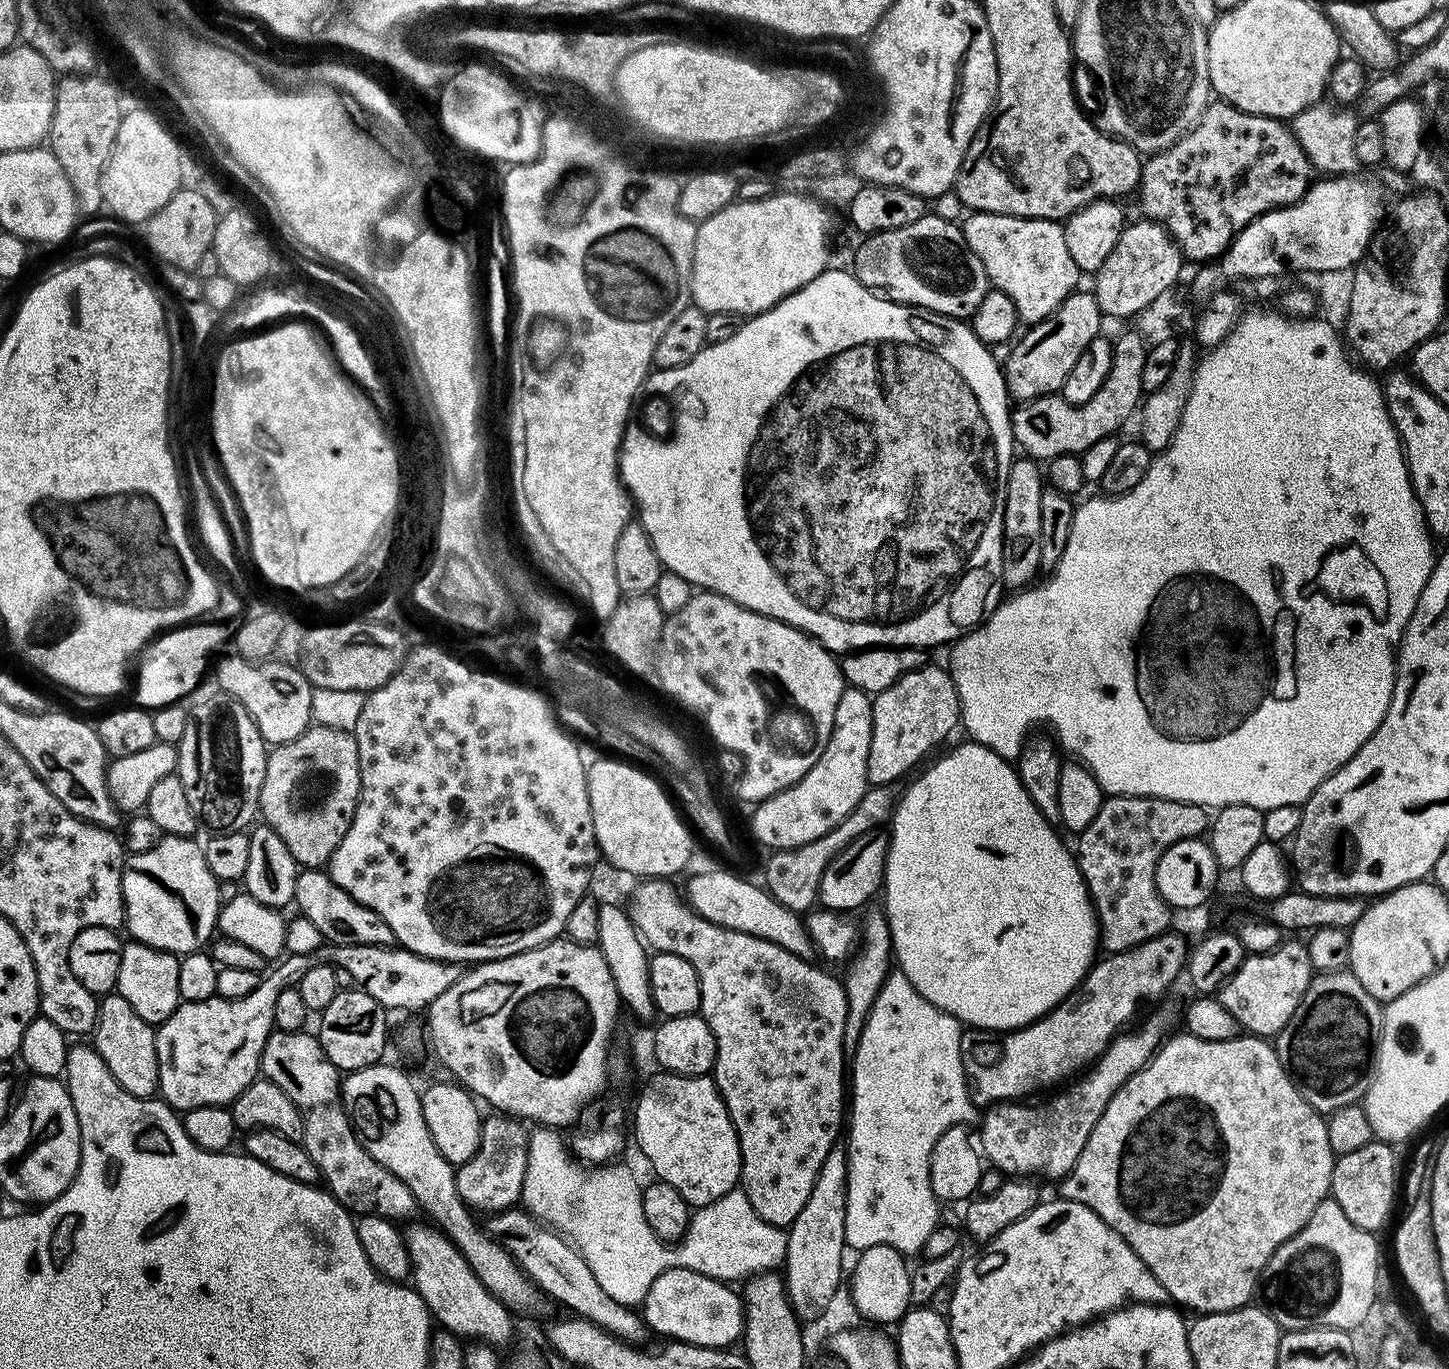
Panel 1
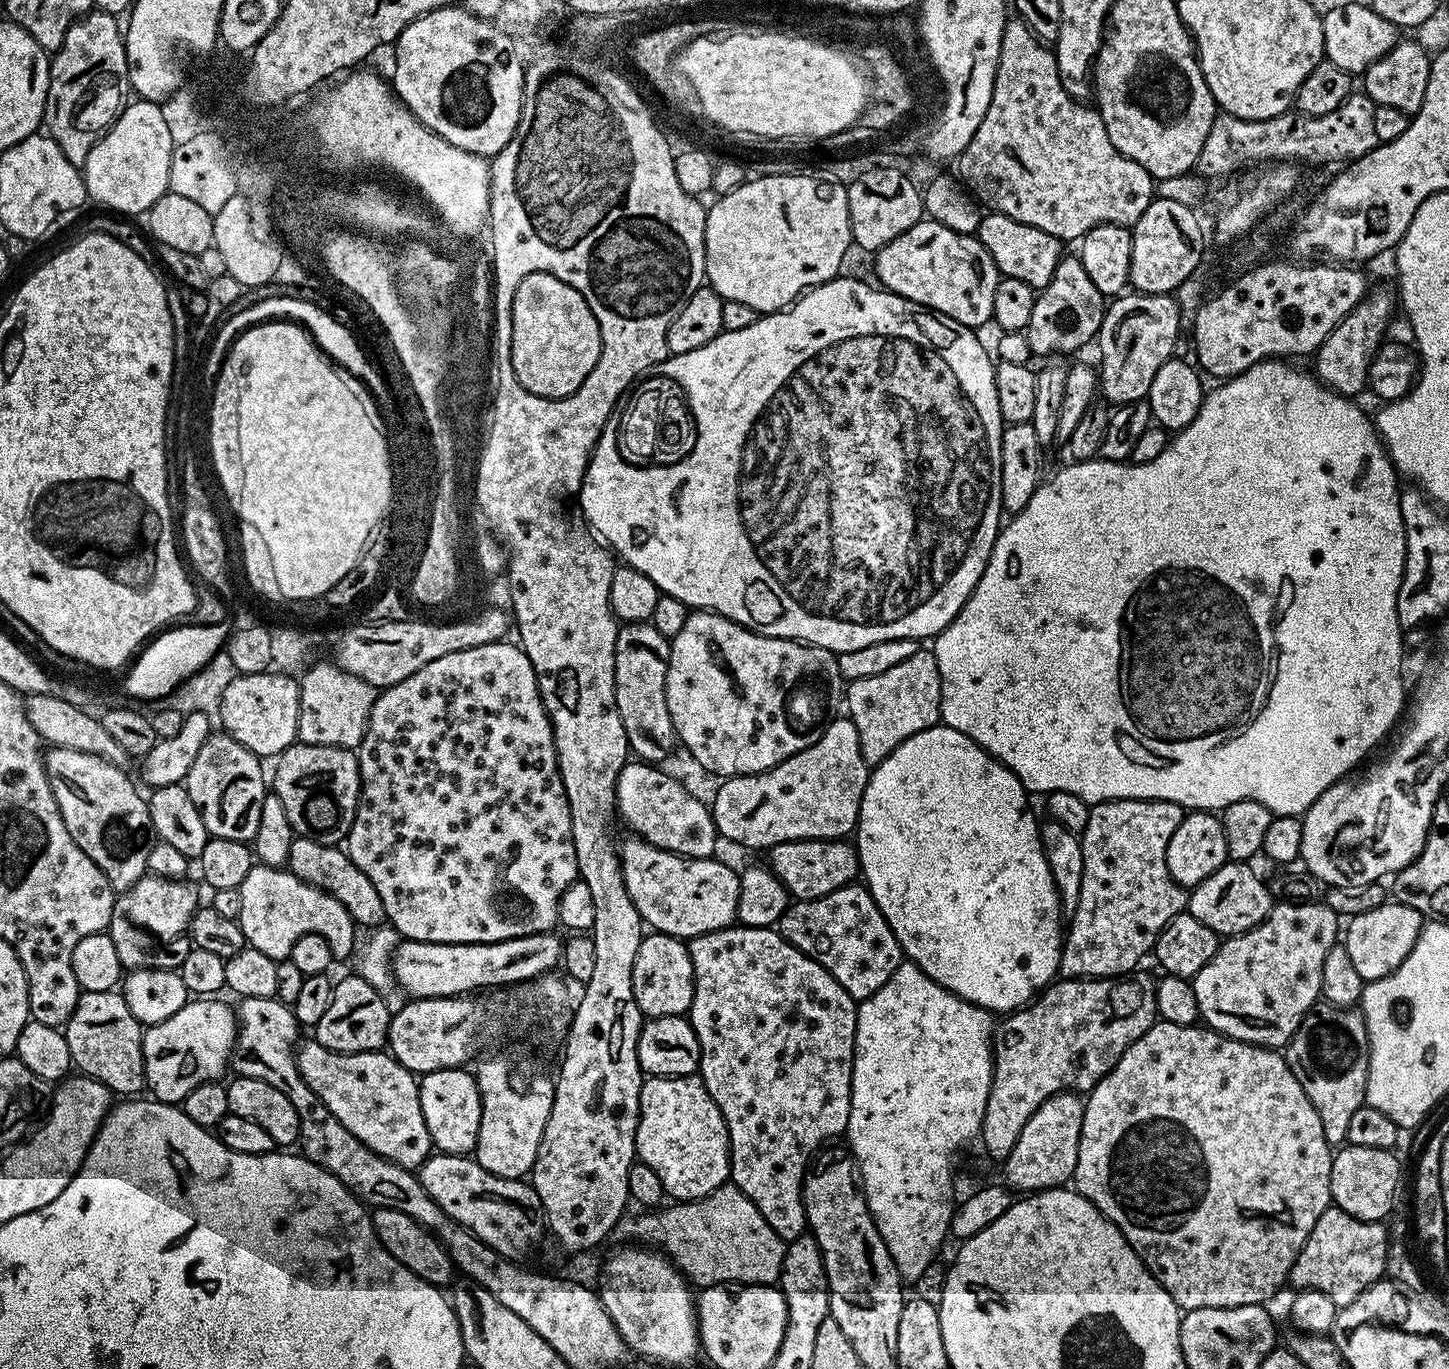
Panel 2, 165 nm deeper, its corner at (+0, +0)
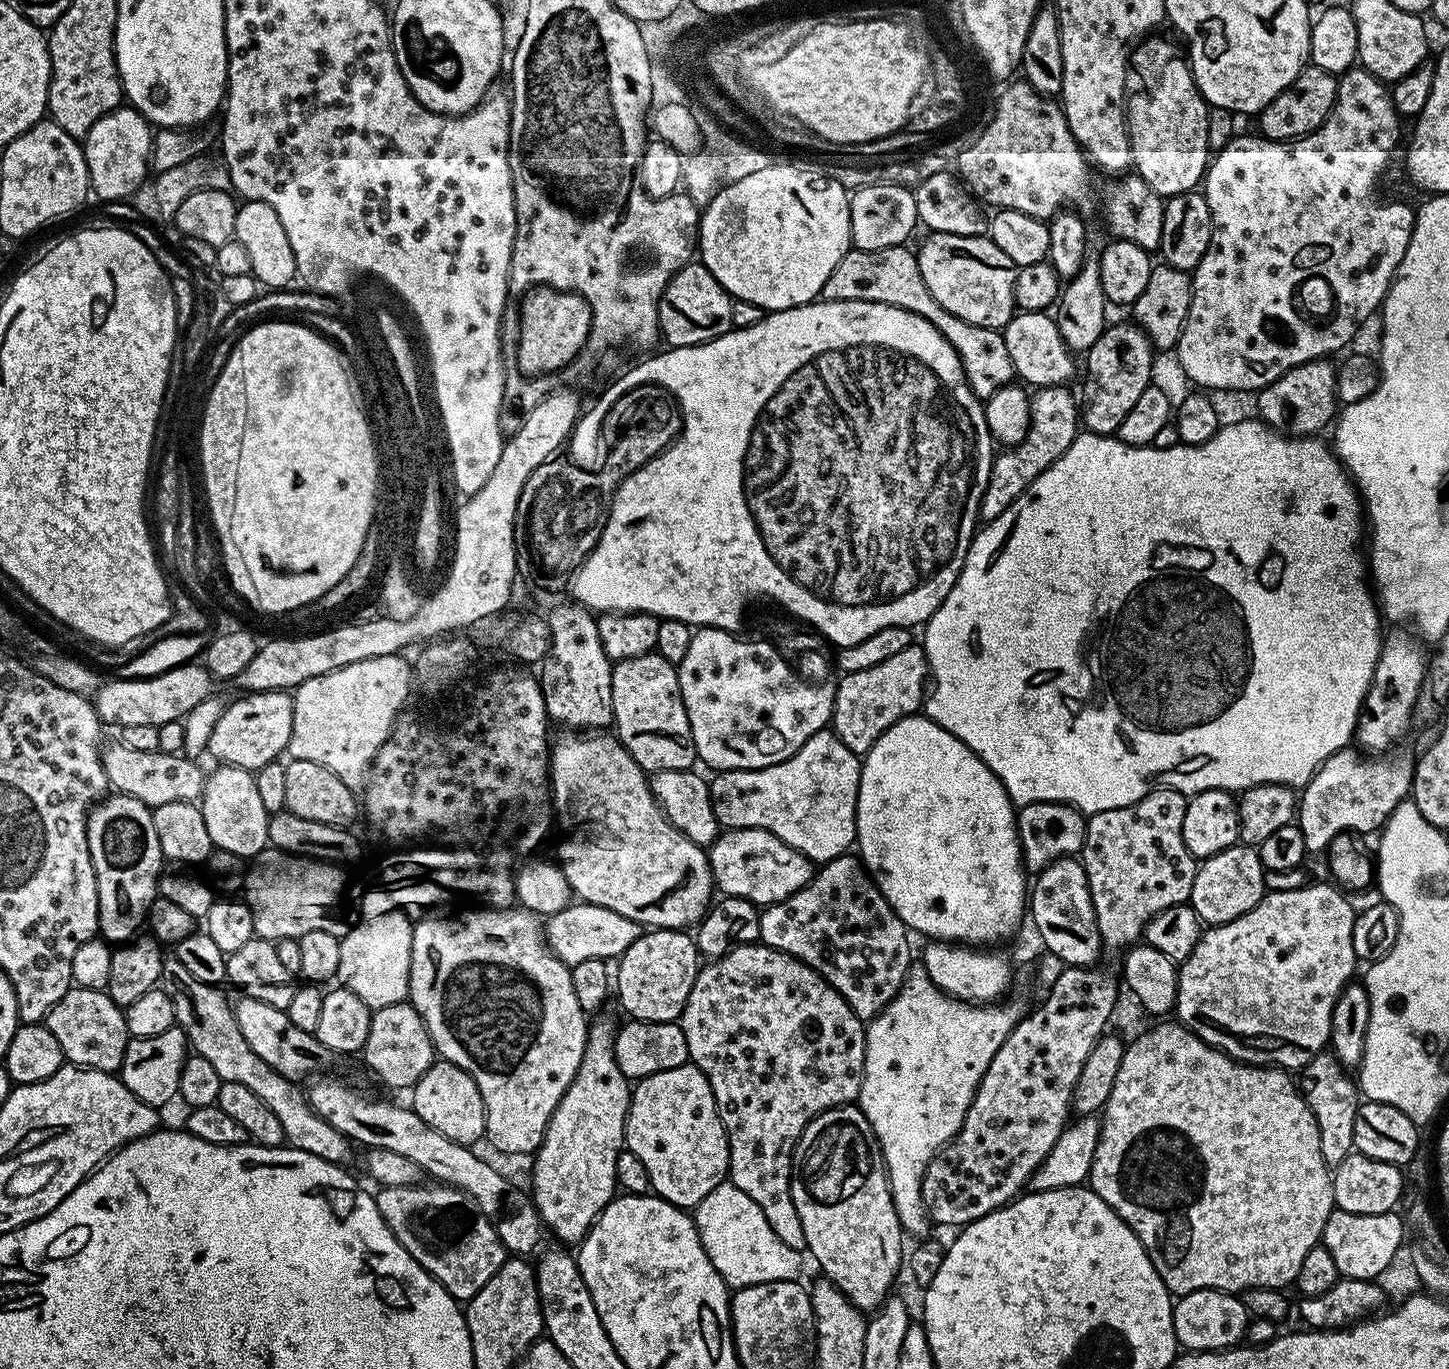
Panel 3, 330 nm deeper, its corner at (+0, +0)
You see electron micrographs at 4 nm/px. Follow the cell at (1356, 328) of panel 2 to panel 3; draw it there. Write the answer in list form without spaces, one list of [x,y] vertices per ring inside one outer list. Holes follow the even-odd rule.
[[[1321,358],[1286,370],[1286,374],[1282,374],[1277,380],[1255,393],[1255,415],[1272,431],[1289,438],[1312,438],[1320,434],[1324,427],[1327,429],[1333,423],[1338,412],[1337,365],[1331,364],[1332,362],[1331,359]]]

